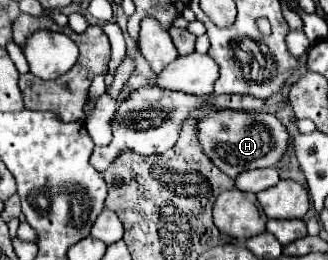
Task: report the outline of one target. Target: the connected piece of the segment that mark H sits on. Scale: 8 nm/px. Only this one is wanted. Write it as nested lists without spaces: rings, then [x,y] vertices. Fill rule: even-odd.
[[[204,107],[198,119],[198,137],[204,153],[220,167],[226,175],[236,179],[240,173],[260,167],[274,167],[286,153],[290,145],[288,129],[270,113],[246,113]]]

